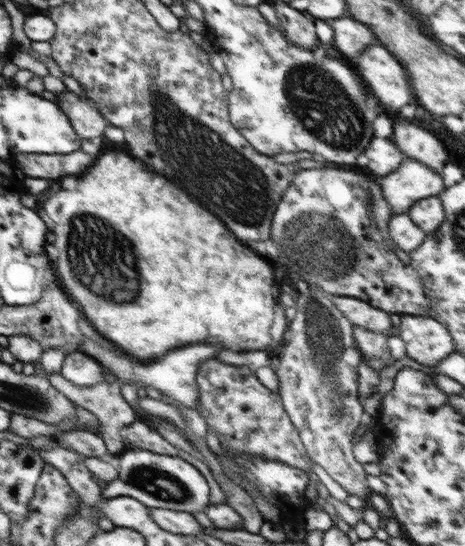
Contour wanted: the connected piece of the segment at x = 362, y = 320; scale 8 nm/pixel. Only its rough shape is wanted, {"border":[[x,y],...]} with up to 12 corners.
{"border":[[355,297],[330,299],[350,323],[389,333],[390,314]]}

